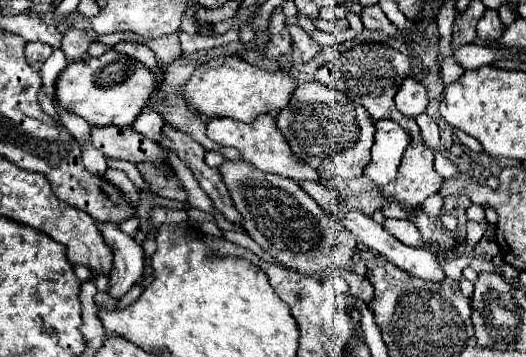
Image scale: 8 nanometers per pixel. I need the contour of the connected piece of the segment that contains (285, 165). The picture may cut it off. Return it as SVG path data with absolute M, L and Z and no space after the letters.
M264 113L260 115L254 123L240 123L236 119L224 119L224 117L212 117L208 119L208 125L206 125L206 131L208 131L208 137L220 145L226 145L226 147L236 147L244 161L248 161L250 165L262 169L262 171L268 171L268 173L278 173L278 175L284 175L284 177L290 177L294 181L300 181L300 179L308 179L308 181L320 181L320 173L316 169L312 169L308 163L300 161L292 149L288 147L288 143L284 141L282 133L278 131L276 127L276 121L272 115Z

